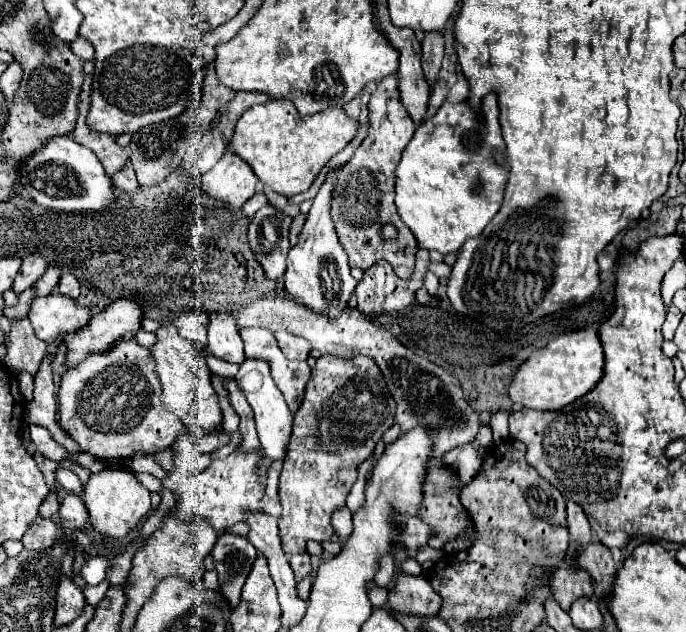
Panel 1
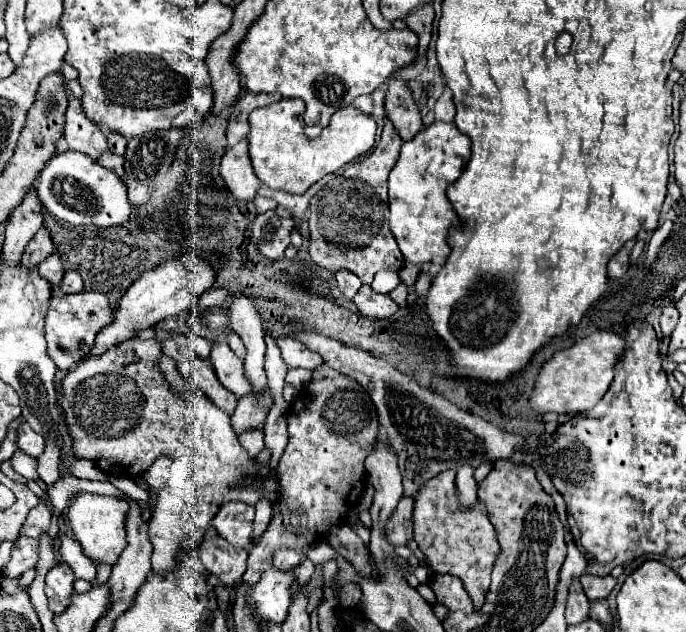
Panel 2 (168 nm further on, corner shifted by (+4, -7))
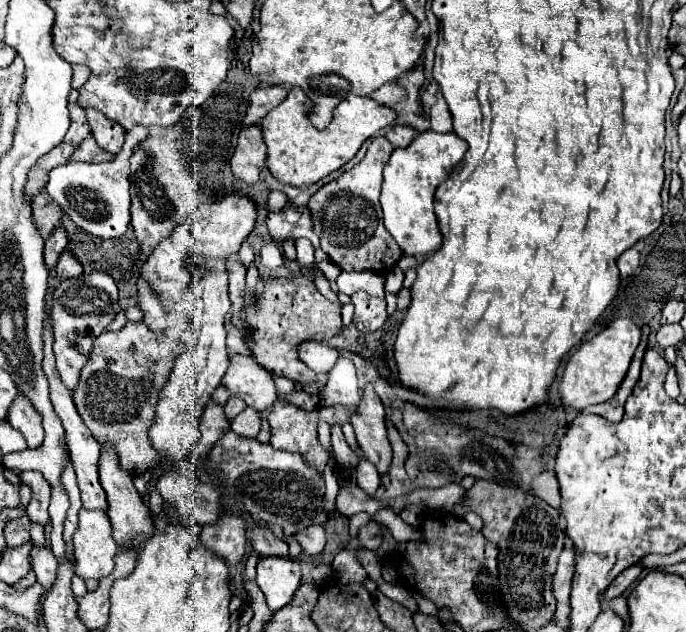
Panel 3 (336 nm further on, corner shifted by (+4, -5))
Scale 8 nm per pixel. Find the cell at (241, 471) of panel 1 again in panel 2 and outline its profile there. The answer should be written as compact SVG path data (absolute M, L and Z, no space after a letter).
M253 428L253 430L247 430L243 434L238 436L240 444L245 448L248 454L251 456L257 456L261 450L264 449L264 433L261 428Z

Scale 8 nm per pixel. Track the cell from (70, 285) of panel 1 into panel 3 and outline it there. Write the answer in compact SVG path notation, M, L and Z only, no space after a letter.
M65 250L65 254L61 254L57 266L57 278L59 280L67 280L67 278L79 278L83 274L83 268L81 264L77 262L77 258L71 258L71 254Z

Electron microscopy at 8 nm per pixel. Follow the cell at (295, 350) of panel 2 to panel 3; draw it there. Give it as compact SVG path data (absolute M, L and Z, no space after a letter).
M313 340L301 342L297 346L297 352L299 352L299 360L317 374L331 372L331 368L335 366L335 362L339 358L335 348L321 344L321 342L313 342Z

